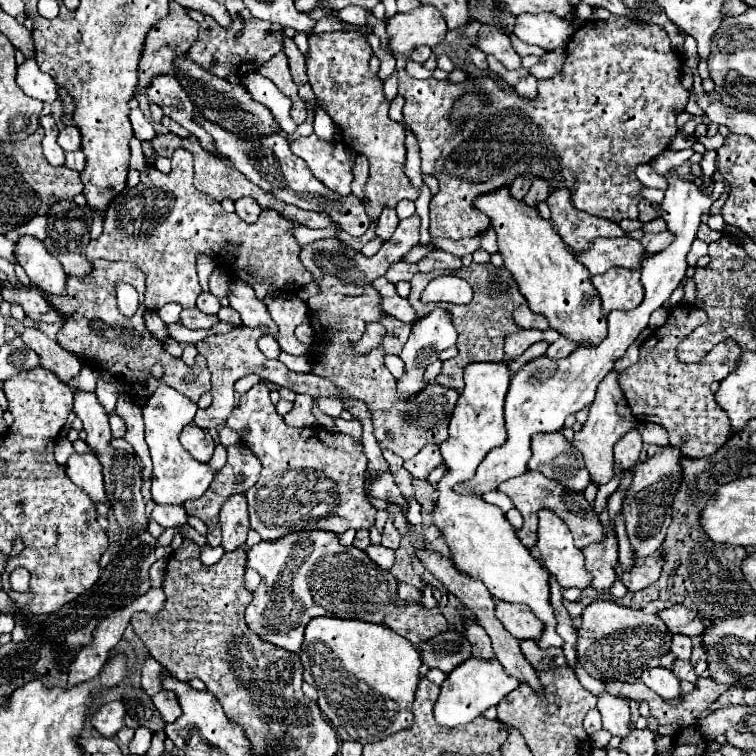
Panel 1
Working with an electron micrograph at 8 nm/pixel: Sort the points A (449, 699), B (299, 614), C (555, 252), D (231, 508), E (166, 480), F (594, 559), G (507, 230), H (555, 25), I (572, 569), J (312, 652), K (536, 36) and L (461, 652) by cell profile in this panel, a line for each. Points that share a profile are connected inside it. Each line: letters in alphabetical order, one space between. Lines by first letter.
A
B
C G
D
E
F
H K
I
J
L

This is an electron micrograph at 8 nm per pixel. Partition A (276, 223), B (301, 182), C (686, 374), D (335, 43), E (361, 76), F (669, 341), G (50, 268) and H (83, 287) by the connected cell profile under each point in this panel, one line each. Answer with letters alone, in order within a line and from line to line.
A
B
C F
D E
G
H

